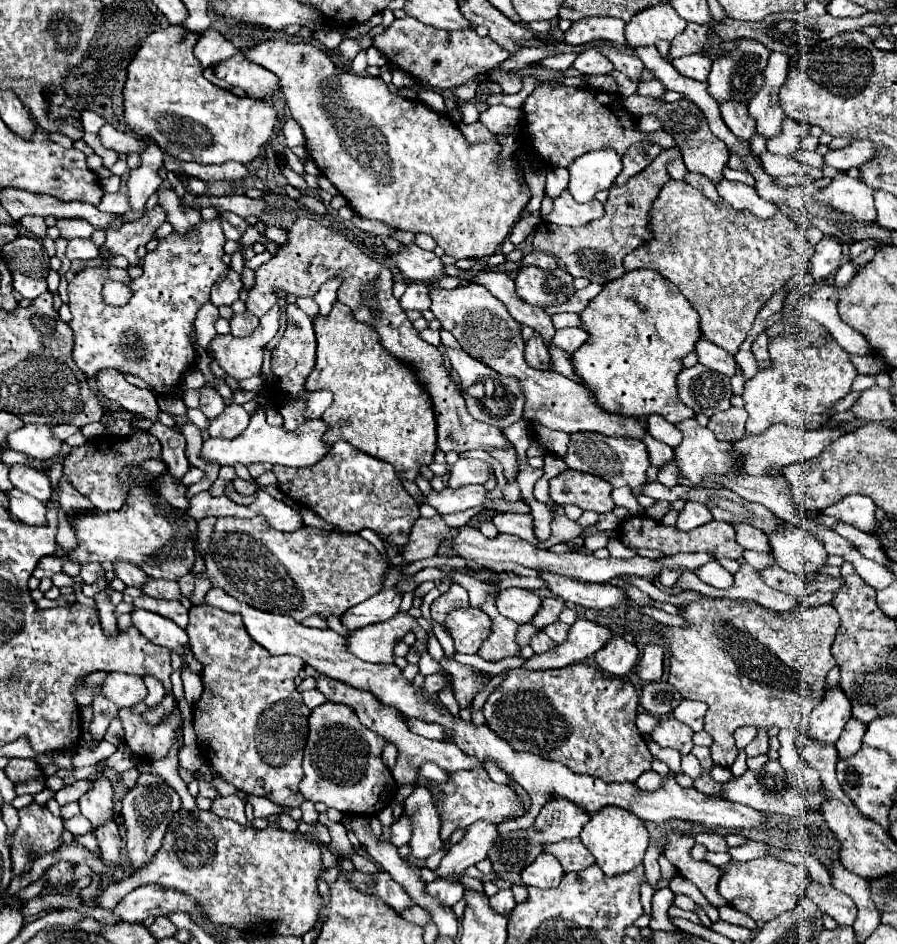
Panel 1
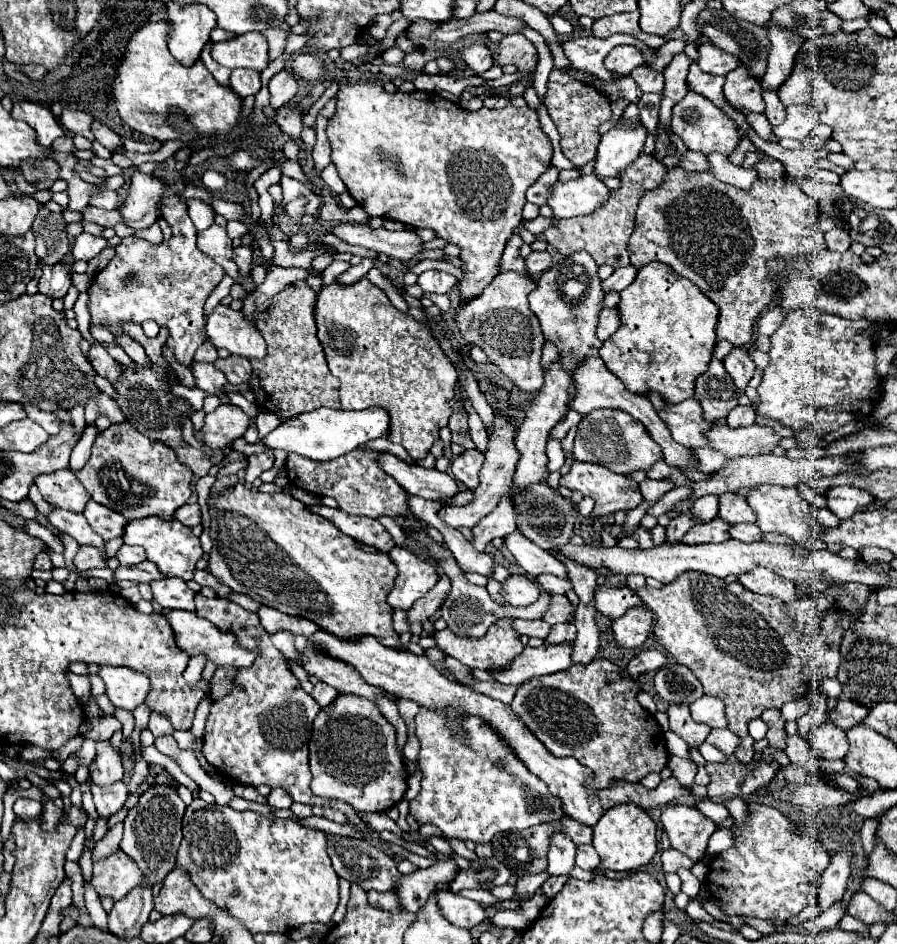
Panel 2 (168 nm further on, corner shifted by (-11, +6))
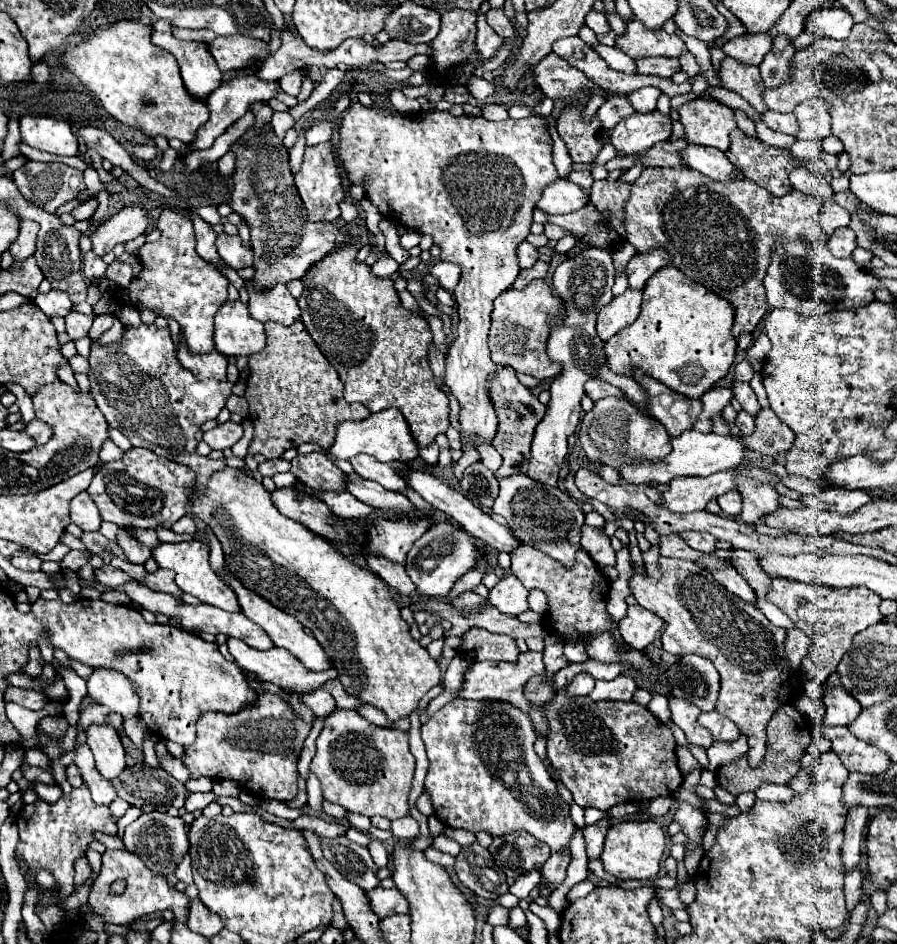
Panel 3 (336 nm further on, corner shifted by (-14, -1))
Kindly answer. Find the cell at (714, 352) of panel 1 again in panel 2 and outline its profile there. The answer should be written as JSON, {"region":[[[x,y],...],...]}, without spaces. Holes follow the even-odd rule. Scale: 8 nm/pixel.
{"region":[[[734,348],[726,358],[724,358],[724,368],[726,372],[732,376],[732,380],[736,380],[736,386],[740,392],[746,390],[756,366],[754,362],[748,358],[746,350],[742,348]]]}

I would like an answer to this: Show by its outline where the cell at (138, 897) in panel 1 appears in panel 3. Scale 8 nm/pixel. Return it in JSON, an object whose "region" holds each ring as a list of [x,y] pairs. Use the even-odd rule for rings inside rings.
{"region":[[[185,855],[185,859],[179,863],[179,867],[177,867],[177,879],[179,881],[183,881],[183,883],[189,883],[189,885],[193,885],[193,877],[191,877],[191,861],[189,861],[189,855]]]}

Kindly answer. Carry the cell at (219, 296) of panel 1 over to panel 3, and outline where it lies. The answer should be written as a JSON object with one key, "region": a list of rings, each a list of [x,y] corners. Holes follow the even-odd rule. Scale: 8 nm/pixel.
{"region":[[[221,233],[215,241],[217,245],[217,253],[221,255],[221,259],[233,267],[233,269],[243,269],[243,267],[251,267],[253,265],[253,251],[241,245],[239,235],[237,237],[229,237],[227,233]]]}

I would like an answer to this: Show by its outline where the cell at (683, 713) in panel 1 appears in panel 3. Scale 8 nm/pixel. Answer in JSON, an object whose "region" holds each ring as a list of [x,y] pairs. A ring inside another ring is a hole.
{"region":[[[717,711],[701,713],[699,715],[699,723],[711,731],[715,741],[735,741],[741,735],[737,725],[733,721],[729,721],[727,717],[719,715]]]}

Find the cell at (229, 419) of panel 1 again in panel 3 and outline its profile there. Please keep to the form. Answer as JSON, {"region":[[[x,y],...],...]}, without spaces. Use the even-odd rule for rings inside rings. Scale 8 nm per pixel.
{"region":[[[227,421],[227,423],[217,425],[215,429],[205,431],[203,441],[205,441],[211,449],[221,449],[221,451],[223,451],[223,449],[233,447],[241,437],[243,437],[241,425],[239,425],[239,423],[233,423],[233,421]]]}

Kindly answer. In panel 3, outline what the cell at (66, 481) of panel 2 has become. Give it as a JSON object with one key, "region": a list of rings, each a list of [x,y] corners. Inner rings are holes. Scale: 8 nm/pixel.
{"region":[[[81,491],[79,495],[75,495],[75,499],[71,499],[69,513],[71,513],[71,523],[75,523],[83,531],[97,531],[101,525],[97,505],[93,499],[89,499],[87,491]]]}

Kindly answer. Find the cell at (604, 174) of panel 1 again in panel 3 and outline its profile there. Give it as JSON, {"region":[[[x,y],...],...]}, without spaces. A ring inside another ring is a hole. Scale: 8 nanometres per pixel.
{"region":[[[657,111],[635,113],[627,119],[621,119],[613,133],[611,143],[623,155],[635,155],[651,149],[659,141],[671,137],[671,117]]]}

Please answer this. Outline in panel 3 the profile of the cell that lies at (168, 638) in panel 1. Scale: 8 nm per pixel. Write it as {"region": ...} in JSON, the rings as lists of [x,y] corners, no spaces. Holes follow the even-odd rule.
{"region":[[[229,637],[227,639],[227,647],[229,647],[229,653],[235,657],[235,663],[243,669],[243,671],[251,671],[255,673],[261,681],[269,681],[269,683],[275,683],[283,689],[291,689],[295,693],[309,693],[313,689],[319,689],[327,679],[333,679],[337,675],[335,669],[329,669],[329,671],[321,671],[321,673],[315,673],[315,671],[307,671],[289,651],[285,649],[279,649],[279,647],[273,647],[269,651],[259,651],[259,649],[253,649],[249,647],[247,643],[243,643],[241,639],[233,639]]]}

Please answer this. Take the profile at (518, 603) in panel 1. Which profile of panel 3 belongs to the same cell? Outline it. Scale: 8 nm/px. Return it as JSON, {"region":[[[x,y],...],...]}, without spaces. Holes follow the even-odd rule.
{"region":[[[505,575],[491,591],[489,591],[489,601],[503,613],[509,615],[519,615],[523,611],[529,609],[527,603],[527,595],[529,591],[523,587],[523,583],[519,583],[519,579],[515,575]]]}

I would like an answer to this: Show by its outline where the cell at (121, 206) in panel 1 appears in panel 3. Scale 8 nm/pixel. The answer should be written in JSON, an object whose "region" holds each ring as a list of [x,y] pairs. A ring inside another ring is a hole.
{"region":[[[91,197],[89,201],[85,201],[85,203],[81,203],[81,205],[77,205],[77,207],[73,209],[73,217],[75,217],[77,221],[81,221],[81,219],[89,219],[89,217],[95,213],[97,205],[99,205],[99,201],[97,201],[95,197]]]}

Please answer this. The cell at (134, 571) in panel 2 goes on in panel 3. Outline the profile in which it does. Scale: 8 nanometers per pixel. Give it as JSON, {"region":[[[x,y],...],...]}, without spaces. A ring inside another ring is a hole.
{"region":[[[103,565],[101,569],[95,569],[95,575],[97,575],[97,581],[103,583],[105,587],[109,587],[109,589],[121,587],[121,585],[133,581],[127,573],[119,571],[119,569],[115,569],[115,567],[109,567],[109,565]]]}

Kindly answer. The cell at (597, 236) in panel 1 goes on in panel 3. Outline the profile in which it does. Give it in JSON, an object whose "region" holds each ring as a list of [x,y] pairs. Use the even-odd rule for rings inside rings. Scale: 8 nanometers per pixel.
{"region":[[[595,181],[591,187],[591,199],[589,203],[575,213],[569,215],[559,215],[559,217],[549,217],[549,223],[555,223],[559,227],[563,227],[565,231],[571,233],[571,237],[575,239],[575,247],[573,247],[573,255],[577,255],[583,249],[589,247],[611,247],[615,243],[623,243],[627,237],[625,233],[625,213],[623,213],[623,205],[629,199],[629,191],[631,191],[633,183],[625,183],[625,181]]]}

